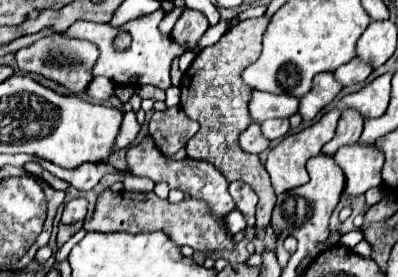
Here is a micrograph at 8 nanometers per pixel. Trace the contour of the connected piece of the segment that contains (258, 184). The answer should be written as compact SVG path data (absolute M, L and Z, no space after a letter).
M267 16L261 18L247 18L237 22L233 28L229 28L221 40L209 48L205 48L189 70L185 72L181 80L181 108L191 118L197 120L201 130L187 142L185 152L193 160L205 160L213 164L229 182L241 180L249 184L255 194L259 196L257 204L257 224L259 228L265 228L271 220L271 212L275 206L275 194L269 182L269 174L265 166L259 162L257 154L243 152L239 148L239 134L247 130L247 126L253 122L249 114L249 100L253 88L249 88L241 80L241 72L261 54L261 36L269 24Z

